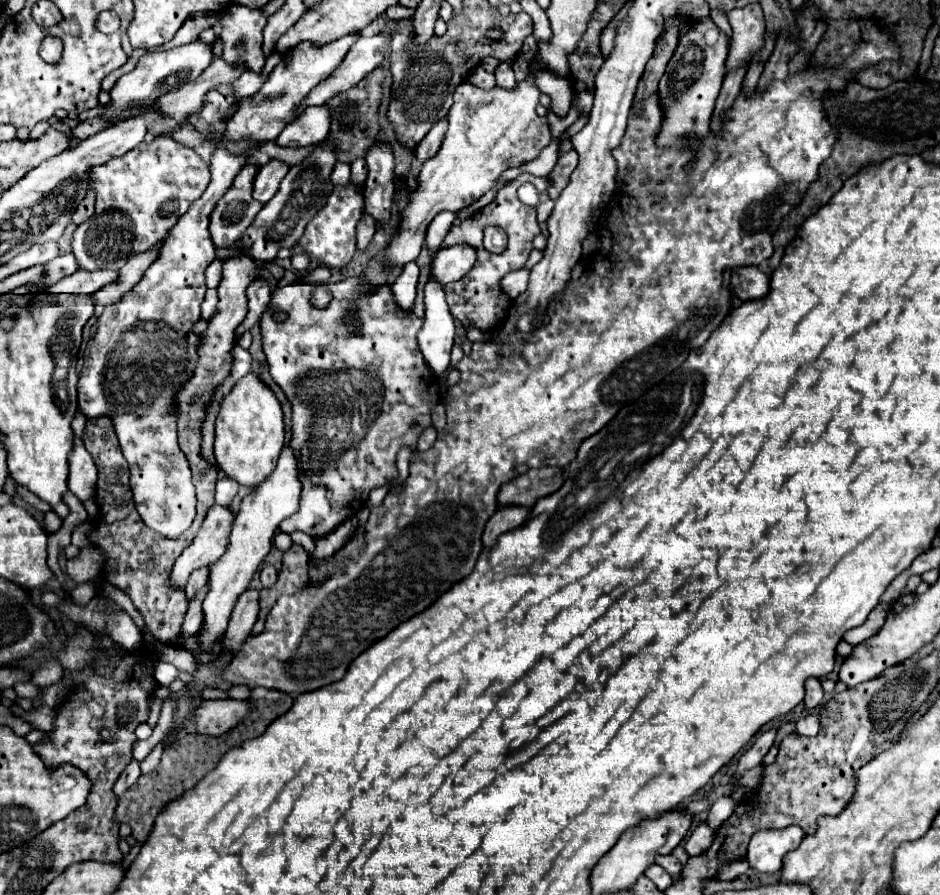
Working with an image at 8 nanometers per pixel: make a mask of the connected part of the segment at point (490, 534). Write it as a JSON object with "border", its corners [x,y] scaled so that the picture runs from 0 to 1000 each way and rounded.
{"border":[[[536,565],[536,568],[530,568],[526,572],[526,577],[517,585],[517,592],[515,592],[515,599],[513,599],[515,610],[517,612],[526,610],[532,597],[543,594],[543,592],[551,590],[553,585],[557,585],[562,574],[564,574],[564,568],[557,568],[557,565]]]}

